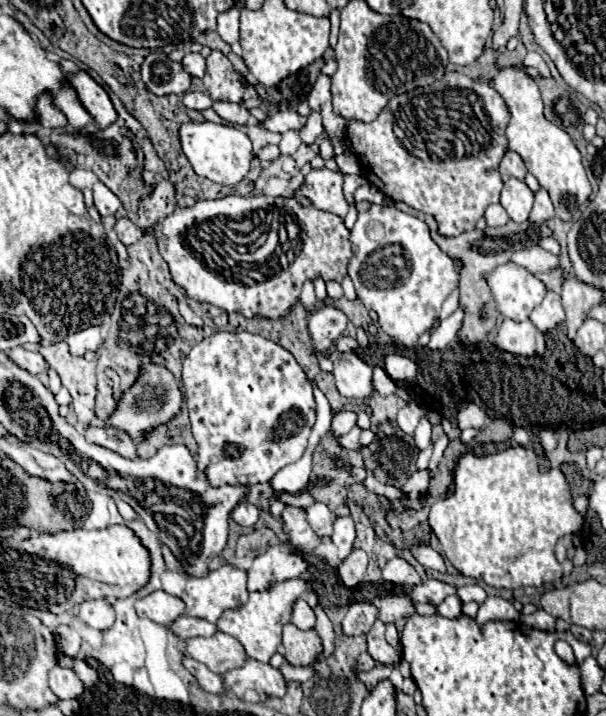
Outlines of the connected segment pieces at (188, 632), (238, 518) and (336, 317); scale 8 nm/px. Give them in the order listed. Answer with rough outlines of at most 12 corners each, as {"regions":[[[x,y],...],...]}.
{"regions":[[[181,616],[169,630],[183,640],[213,636],[217,626]],[[249,502],[237,504],[233,520],[241,526],[253,526],[259,510]],[[321,306],[309,316],[315,352],[335,344],[347,316],[335,306]]]}

